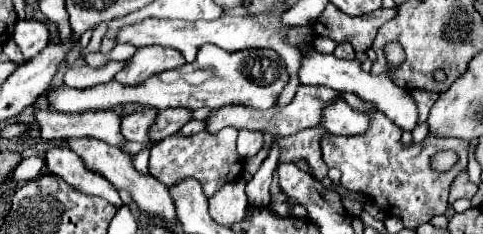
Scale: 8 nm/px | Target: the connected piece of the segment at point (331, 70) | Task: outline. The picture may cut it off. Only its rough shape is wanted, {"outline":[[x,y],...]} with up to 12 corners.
{"outline":[[311,49],[303,85],[351,91],[399,129],[417,127],[411,93],[391,73],[363,71],[357,59]]}

